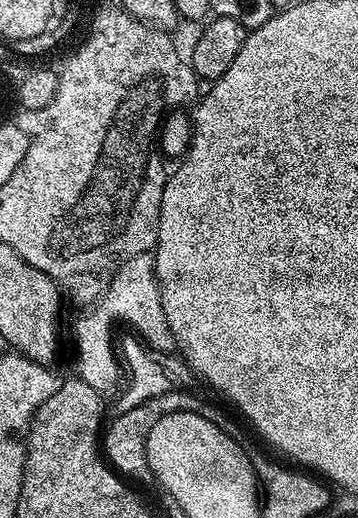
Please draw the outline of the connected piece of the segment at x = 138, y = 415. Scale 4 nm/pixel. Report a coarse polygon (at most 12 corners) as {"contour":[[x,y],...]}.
{"contour":[[173,388],[111,419],[102,438],[125,479],[157,485],[146,440],[164,415],[198,414],[232,439],[239,426],[222,409]]}

